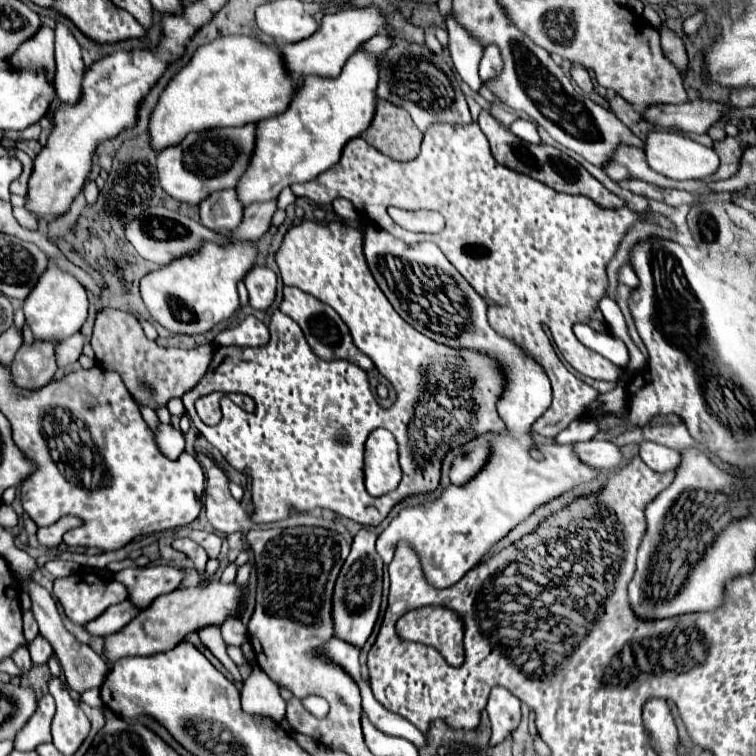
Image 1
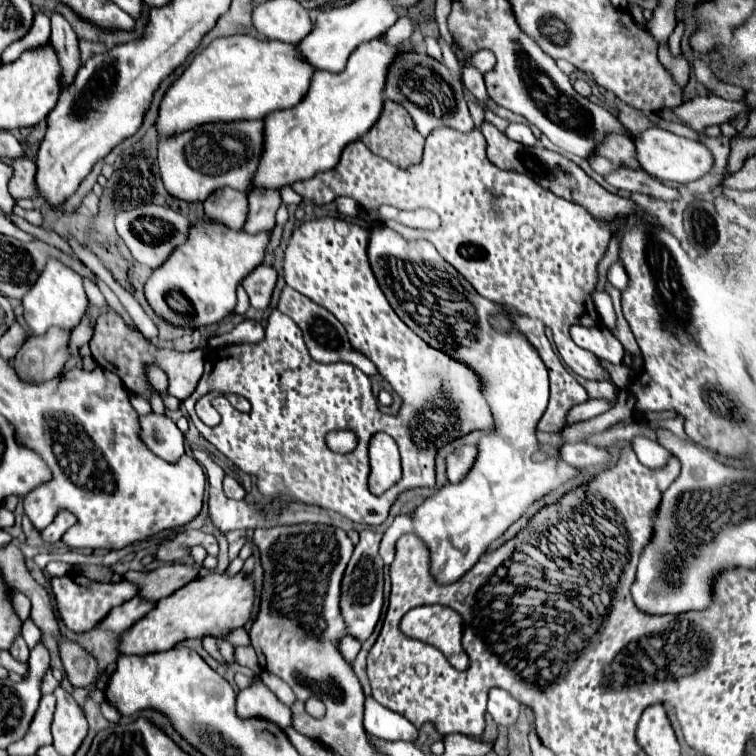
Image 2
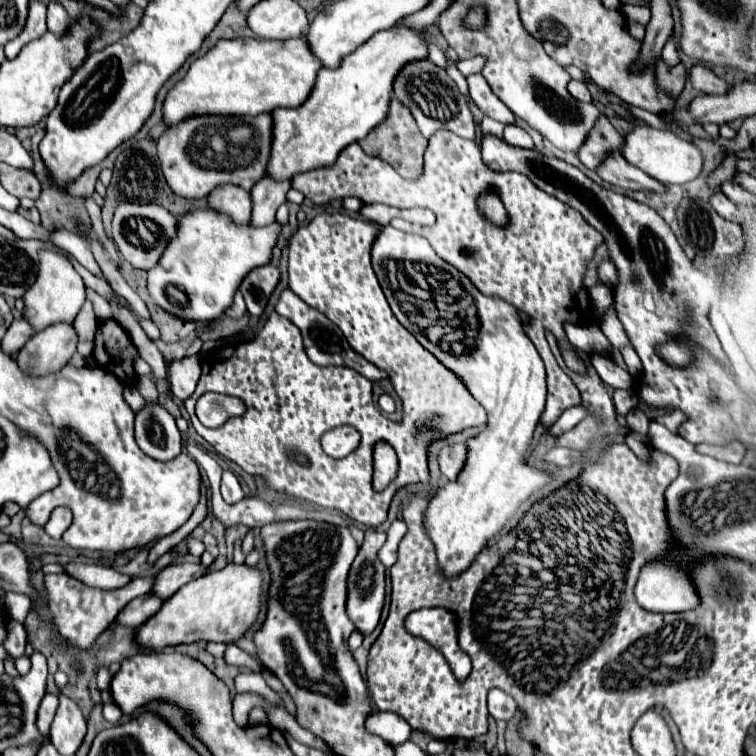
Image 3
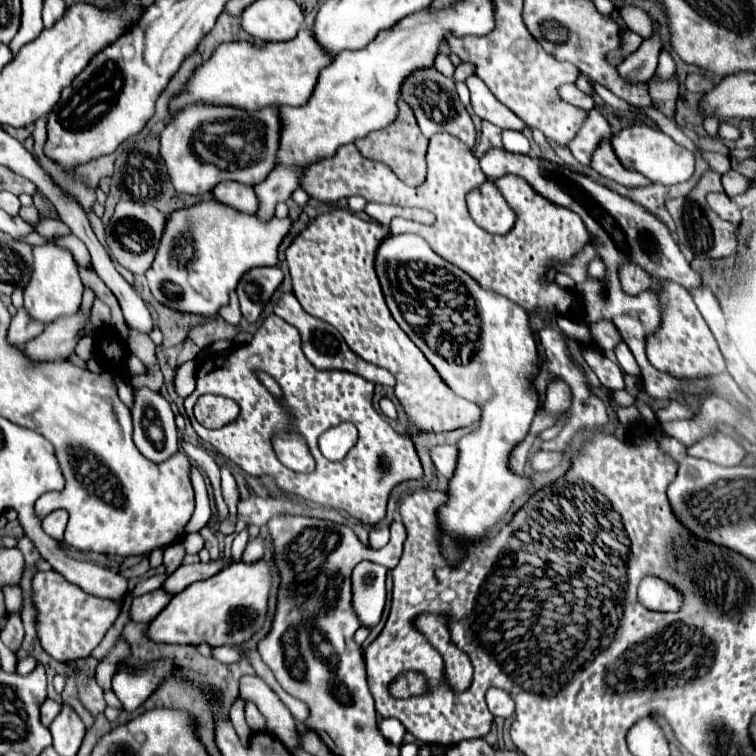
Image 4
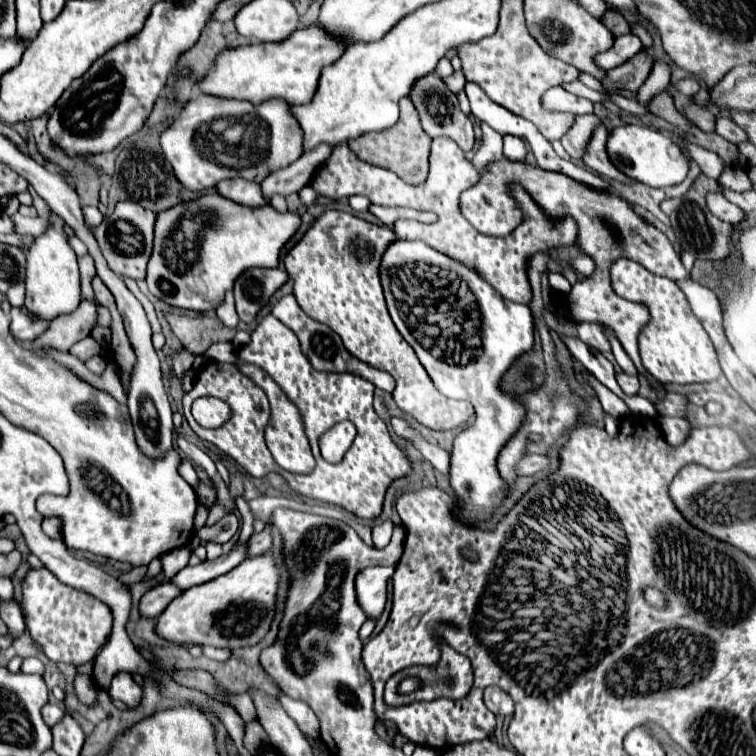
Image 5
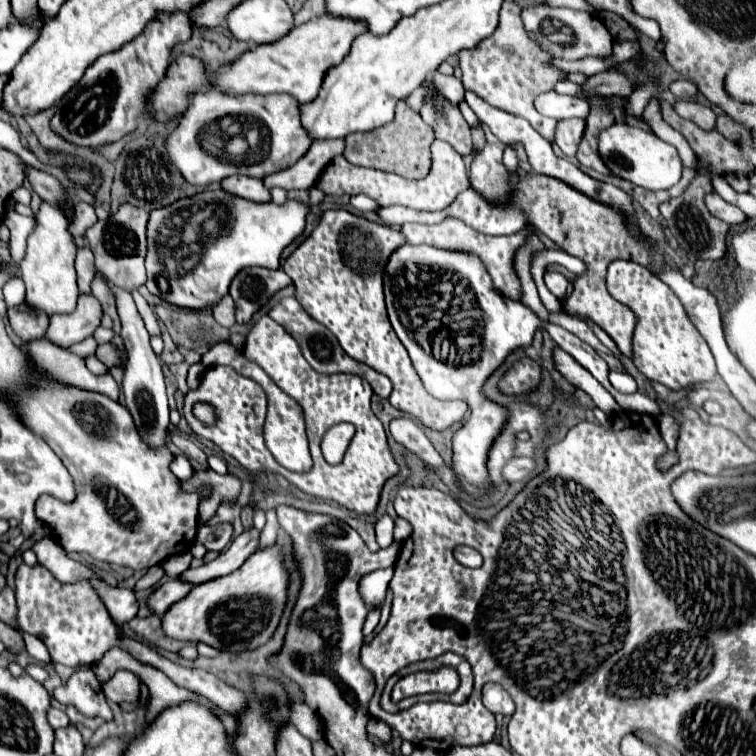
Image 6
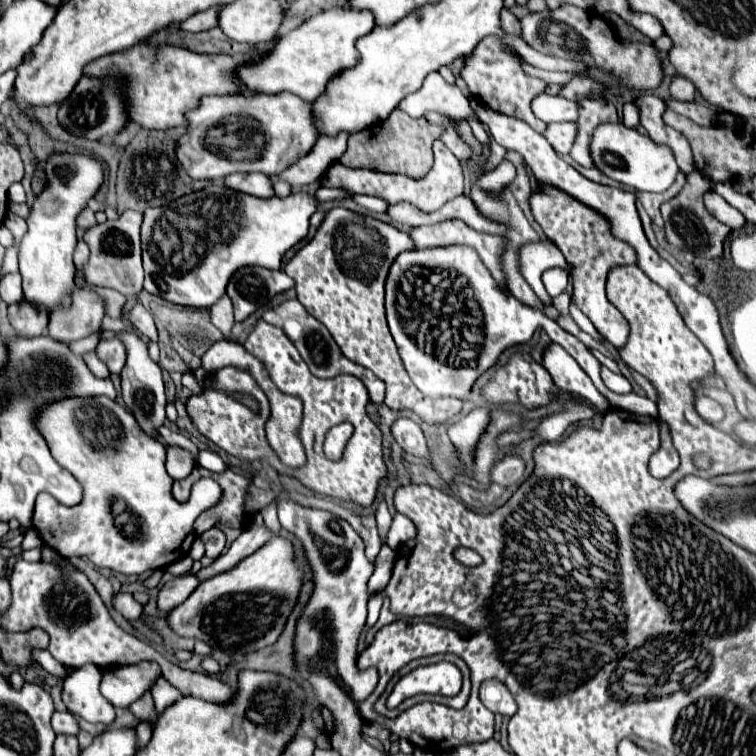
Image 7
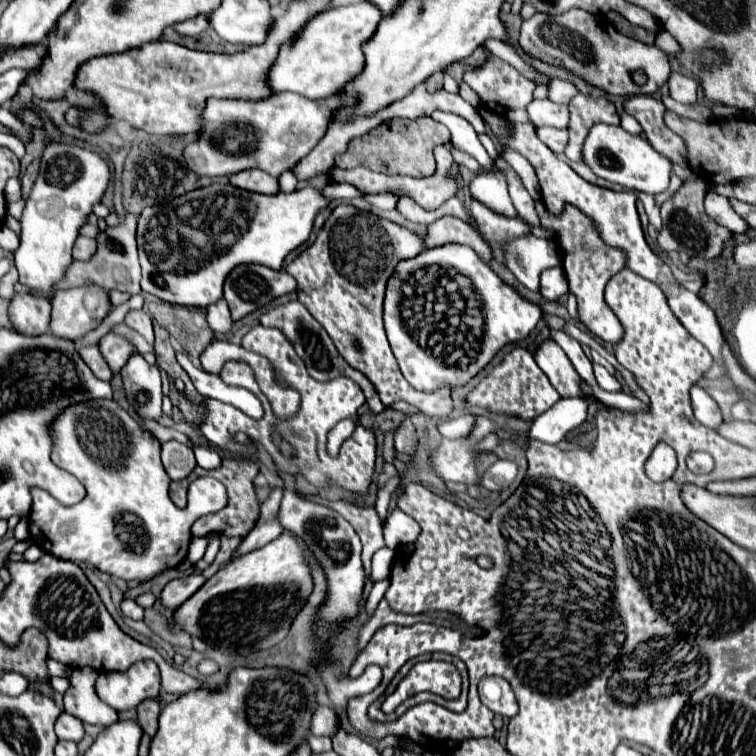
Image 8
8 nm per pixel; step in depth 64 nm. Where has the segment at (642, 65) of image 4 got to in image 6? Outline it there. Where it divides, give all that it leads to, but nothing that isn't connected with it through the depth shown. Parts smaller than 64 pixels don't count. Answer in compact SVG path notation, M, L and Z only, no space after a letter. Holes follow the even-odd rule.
M606 70L596 76L590 76L588 82L584 84L584 90L588 94L602 94L602 96L616 94L616 96L628 98L634 90L634 82L622 70Z

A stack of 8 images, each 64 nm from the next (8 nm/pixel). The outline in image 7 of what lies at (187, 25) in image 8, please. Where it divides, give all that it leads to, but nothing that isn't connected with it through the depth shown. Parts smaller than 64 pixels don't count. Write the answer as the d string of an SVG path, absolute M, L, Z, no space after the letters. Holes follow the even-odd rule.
M208 8L208 12L196 12L196 16L190 16L180 24L186 32L204 32L216 26L216 16L220 16L220 8Z

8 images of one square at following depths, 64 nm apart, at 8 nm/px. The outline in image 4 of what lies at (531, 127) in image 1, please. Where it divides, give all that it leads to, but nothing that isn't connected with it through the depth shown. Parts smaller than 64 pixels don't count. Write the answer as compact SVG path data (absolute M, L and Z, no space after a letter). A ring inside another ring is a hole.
M504 130L502 132L502 142L504 142L504 148L508 152L520 152L520 154L528 154L530 152L530 140L522 132Z

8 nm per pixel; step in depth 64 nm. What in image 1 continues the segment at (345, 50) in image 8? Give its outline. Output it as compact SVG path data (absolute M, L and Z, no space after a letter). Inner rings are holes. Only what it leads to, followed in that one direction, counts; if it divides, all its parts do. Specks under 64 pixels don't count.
M222 36L216 38L196 50L186 66L182 66L176 76L168 82L164 92L158 98L150 114L148 134L150 134L150 148L154 152L162 152L172 144L180 144L184 136L190 132L204 132L212 128L228 128L228 126L242 126L242 124L256 124L260 120L278 116L284 112L292 100L294 90L300 82L288 78L280 50L270 48L254 38L248 36Z

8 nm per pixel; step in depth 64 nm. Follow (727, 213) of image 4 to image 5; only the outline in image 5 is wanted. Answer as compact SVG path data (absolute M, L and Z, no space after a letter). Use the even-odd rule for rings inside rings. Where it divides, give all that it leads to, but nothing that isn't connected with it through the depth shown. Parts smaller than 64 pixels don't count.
M708 194L706 196L706 204L708 204L708 208L710 208L710 212L714 214L714 216L718 216L720 220L724 220L724 222L730 222L730 224L738 224L742 218L744 218L744 212L738 208L738 206L734 206L732 202L728 202L722 194Z

